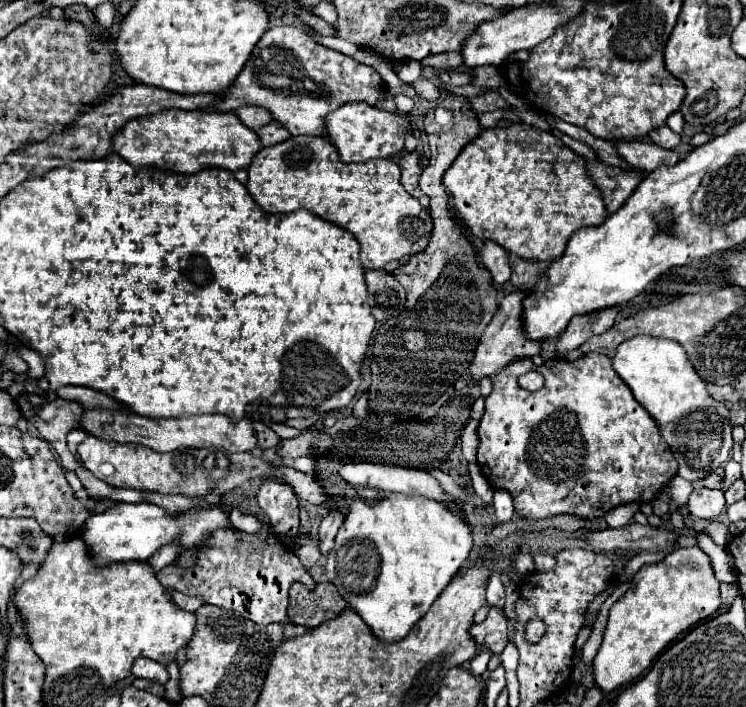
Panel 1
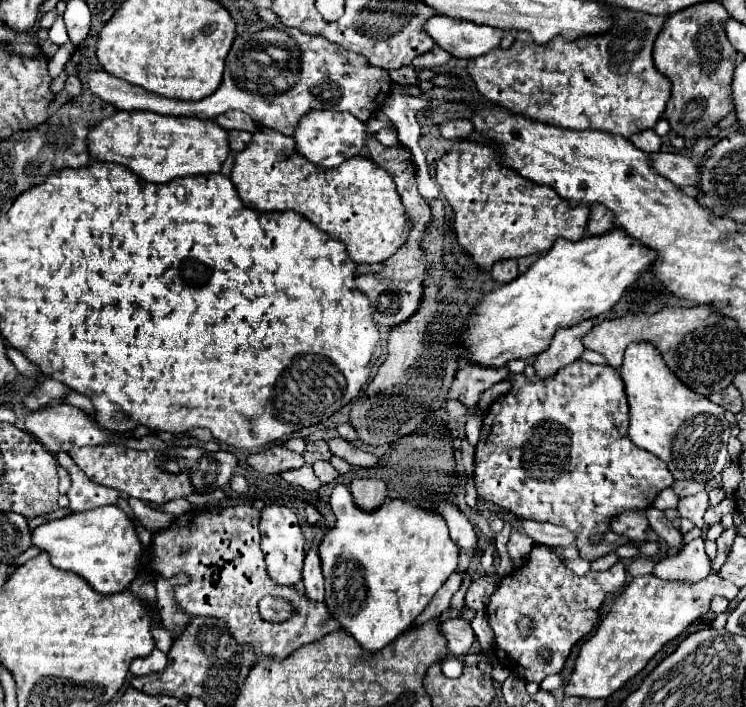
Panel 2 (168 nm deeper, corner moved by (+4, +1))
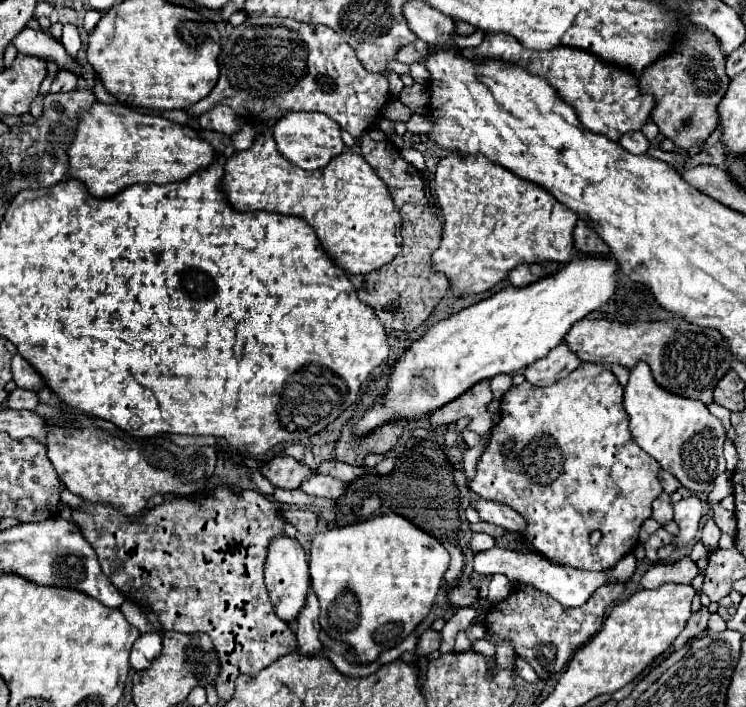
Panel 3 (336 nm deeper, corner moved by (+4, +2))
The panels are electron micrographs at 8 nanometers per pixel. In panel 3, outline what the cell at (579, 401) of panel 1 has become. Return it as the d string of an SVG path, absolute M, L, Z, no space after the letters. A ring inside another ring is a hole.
M582 363L566 379L560 379L558 383L554 383L550 387L534 387L532 383L524 381L524 383L514 385L506 391L506 395L502 397L502 405L500 405L500 421L490 431L490 441L488 441L482 457L478 459L476 477L470 483L470 489L476 495L480 495L482 499L492 499L492 501L498 501L498 503L506 503L508 507L518 511L522 517L526 517L526 521L530 523L530 527L524 531L526 541L542 557L546 557L550 561L556 561L556 563L562 563L562 565L576 567L576 569L602 571L602 569L612 567L614 563L618 563L624 555L628 555L628 551L632 551L636 547L640 525L642 525L644 519L648 519L652 515L652 501L662 493L662 485L660 485L658 475L660 475L660 465L650 455L644 455L644 451L640 451L640 447L636 447L636 443L634 443L634 439L628 431L628 417L626 417L626 411L622 407L622 385L618 383L616 375L608 367L604 367L602 363ZM594 529L602 531L602 541L600 541L598 547L592 547L588 543L588 535Z

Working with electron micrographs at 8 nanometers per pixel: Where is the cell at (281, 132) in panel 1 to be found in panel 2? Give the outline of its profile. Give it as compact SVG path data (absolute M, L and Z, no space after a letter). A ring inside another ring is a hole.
M228 132L228 142L230 142L232 152L240 152L250 142L250 134L248 132Z

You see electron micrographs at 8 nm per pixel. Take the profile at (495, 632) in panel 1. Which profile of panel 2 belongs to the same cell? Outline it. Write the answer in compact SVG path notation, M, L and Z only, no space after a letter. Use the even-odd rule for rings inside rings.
M460 618L444 620L440 624L440 634L446 638L446 648L450 656L462 656L468 654L470 644L474 642L474 630L470 622L464 622Z

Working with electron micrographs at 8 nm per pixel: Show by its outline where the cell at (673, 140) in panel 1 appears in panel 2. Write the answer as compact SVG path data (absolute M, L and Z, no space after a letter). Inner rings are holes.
M644 130L644 132L638 132L630 138L630 142L640 148L642 152L658 152L660 150L660 136L654 132L654 130Z

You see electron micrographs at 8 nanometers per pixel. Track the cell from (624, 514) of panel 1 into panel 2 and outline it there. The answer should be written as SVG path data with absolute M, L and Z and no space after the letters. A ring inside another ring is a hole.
M626 512L626 514L620 514L612 520L610 528L614 532L620 532L620 534L626 534L634 544L642 544L646 542L646 532L650 528L644 512Z

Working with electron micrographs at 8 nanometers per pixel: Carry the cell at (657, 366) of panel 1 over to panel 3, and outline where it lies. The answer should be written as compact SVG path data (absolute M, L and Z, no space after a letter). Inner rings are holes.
M640 361L630 369L630 379L624 387L624 411L628 413L630 433L634 441L650 457L654 457L662 469L670 471L682 483L682 487L694 493L712 491L714 479L726 471L722 453L726 429L704 403L684 399L680 395L664 391L664 387L656 387L652 369L648 369L648 363Z

